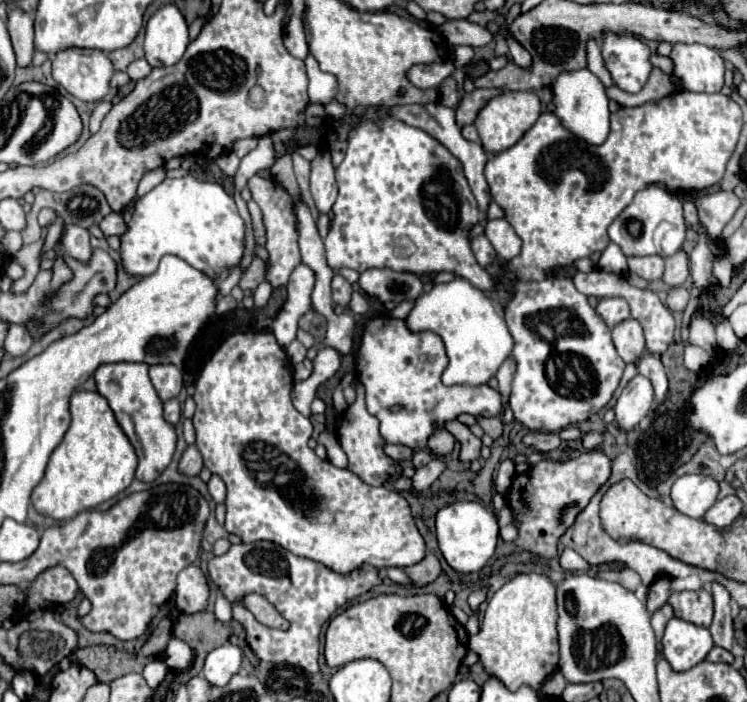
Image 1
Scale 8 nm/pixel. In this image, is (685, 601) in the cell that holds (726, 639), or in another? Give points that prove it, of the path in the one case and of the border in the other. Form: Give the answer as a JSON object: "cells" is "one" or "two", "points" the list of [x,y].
{"cells":"two","points":[[708,588],[714,600],[713,619],[711,625],[708,628]]}

